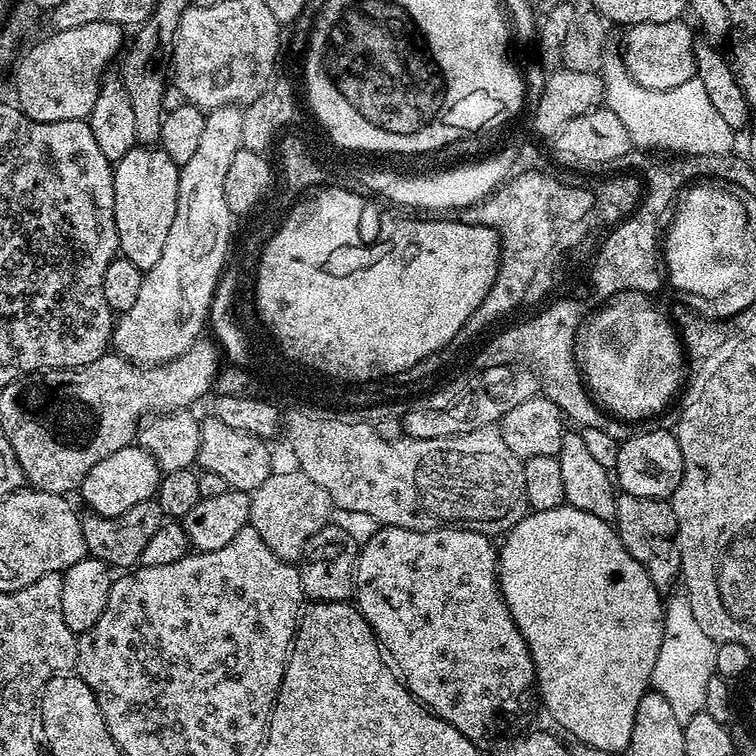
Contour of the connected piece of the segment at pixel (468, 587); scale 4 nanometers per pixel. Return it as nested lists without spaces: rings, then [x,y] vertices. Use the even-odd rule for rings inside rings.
[[[382,526],[366,542],[356,557],[356,586],[354,589],[354,603],[360,609],[360,613],[366,618],[366,622],[376,633],[380,647],[390,657],[395,671],[398,673],[404,685],[414,694],[414,698],[426,705],[438,718],[450,722],[466,738],[483,742],[492,736],[494,731],[502,731],[508,719],[522,711],[528,695],[533,695],[536,682],[536,664],[532,660],[530,650],[506,606],[504,596],[500,593],[498,579],[498,548],[491,544],[489,537],[482,532],[466,530],[465,528],[437,528],[434,532],[419,532],[409,528],[389,528]]]

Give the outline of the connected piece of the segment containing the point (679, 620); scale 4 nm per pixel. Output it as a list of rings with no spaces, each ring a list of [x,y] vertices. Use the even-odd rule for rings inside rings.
[[[687,595],[667,597],[664,606],[664,633],[662,646],[658,646],[658,659],[654,662],[651,687],[662,698],[684,725],[694,714],[704,711],[706,702],[706,686],[710,678],[716,675],[716,641],[711,640],[698,626],[694,618],[694,610],[690,608]]]

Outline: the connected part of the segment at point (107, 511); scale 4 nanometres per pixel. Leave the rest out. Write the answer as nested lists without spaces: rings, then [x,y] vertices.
[[[129,446],[110,454],[110,458],[102,458],[102,462],[98,462],[98,466],[94,466],[80,483],[78,496],[92,507],[89,509],[95,515],[126,514],[130,506],[138,506],[138,502],[146,502],[155,497],[161,475],[156,459],[147,450],[139,446]]]

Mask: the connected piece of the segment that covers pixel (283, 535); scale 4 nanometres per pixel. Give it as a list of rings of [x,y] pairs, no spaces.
[[[299,470],[273,471],[272,476],[250,495],[249,525],[258,530],[258,538],[262,538],[278,558],[289,562],[299,561],[306,550],[306,542],[310,542],[310,538],[314,538],[314,534],[318,534],[318,530],[325,528],[332,519],[334,505],[330,494]]]

